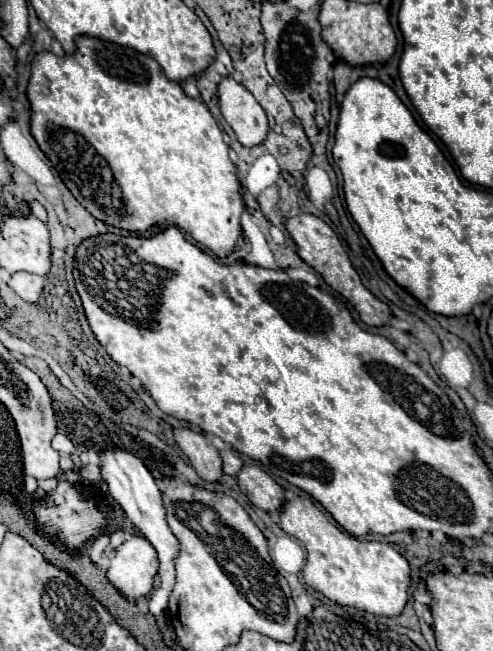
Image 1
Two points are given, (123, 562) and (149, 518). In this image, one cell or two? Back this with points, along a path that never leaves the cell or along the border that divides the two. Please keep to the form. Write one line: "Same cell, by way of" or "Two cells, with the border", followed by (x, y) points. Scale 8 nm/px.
Two cells, with the border (136, 531), (142, 533), (142, 535), (145, 538), (147, 538), (149, 542), (151, 542), (153, 548), (155, 548), (160, 562), (158, 574)

